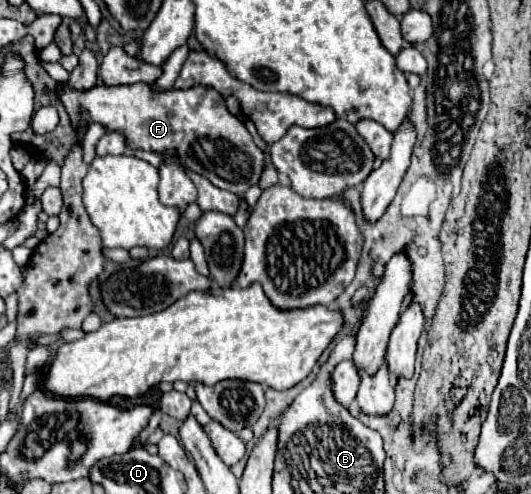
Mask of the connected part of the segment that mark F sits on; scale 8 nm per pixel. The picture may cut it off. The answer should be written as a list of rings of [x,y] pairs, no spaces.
[[[134,83],[118,87],[96,85],[84,93],[60,85],[56,93],[68,111],[72,125],[76,125],[80,109],[86,109],[90,121],[102,123],[108,131],[124,133],[130,149],[174,153],[190,171],[208,177],[216,187],[230,193],[244,195],[258,183],[264,169],[264,153],[254,145],[244,123],[226,109],[224,97],[214,89],[192,87],[186,91],[172,89],[158,93],[152,85]]]

